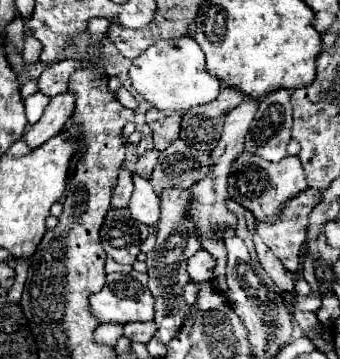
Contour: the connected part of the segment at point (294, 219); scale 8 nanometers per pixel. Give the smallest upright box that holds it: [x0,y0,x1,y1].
[256,188,322,274]

